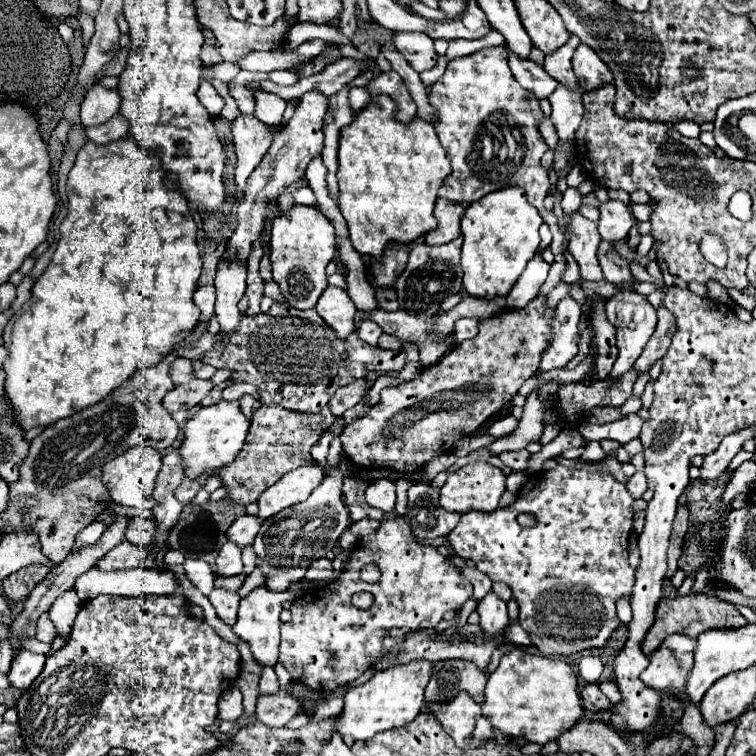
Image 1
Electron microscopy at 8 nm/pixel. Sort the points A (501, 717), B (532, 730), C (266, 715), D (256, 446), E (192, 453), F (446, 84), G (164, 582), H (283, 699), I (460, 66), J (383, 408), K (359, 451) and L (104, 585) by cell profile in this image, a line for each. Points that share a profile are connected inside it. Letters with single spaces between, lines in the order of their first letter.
A B
C H
D
E
F I
G L
J K

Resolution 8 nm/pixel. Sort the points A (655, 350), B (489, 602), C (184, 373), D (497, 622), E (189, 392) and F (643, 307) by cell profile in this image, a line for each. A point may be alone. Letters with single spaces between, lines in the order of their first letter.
A
B D
C
E
F

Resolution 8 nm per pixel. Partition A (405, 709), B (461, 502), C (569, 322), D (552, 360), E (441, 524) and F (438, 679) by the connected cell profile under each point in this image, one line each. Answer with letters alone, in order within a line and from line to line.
A
B
C D
E
F

